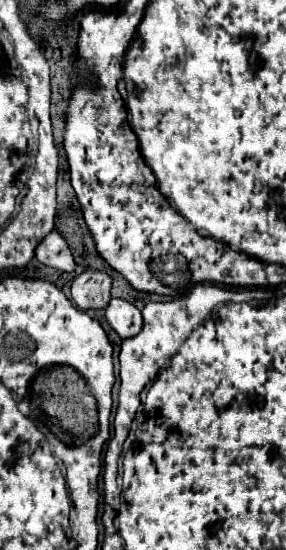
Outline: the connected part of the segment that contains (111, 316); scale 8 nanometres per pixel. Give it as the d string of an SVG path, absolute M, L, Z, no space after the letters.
M111 299L105 309L105 317L121 339L137 335L143 327L141 311L123 299Z

